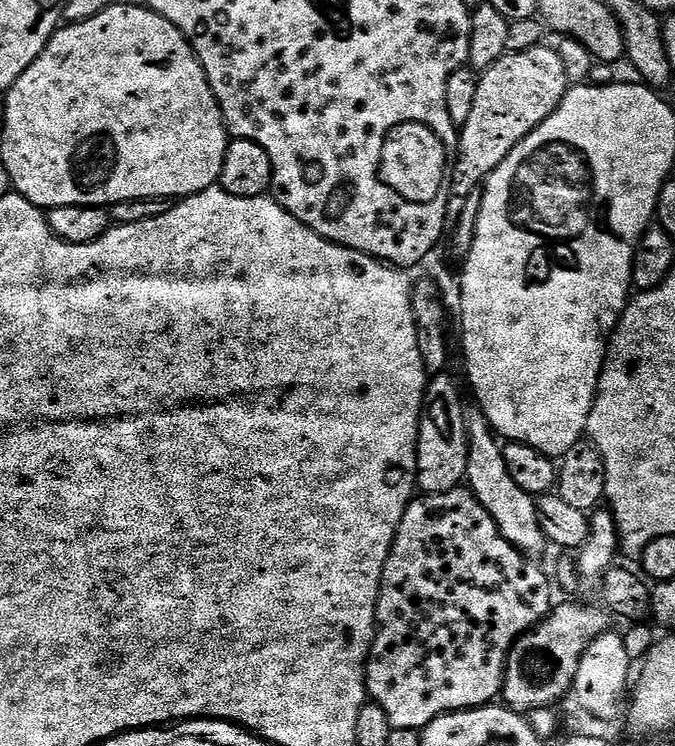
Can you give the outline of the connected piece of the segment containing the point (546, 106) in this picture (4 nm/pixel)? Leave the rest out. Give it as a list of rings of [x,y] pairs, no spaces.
[[[541,46],[508,52],[479,77],[470,118],[459,125],[456,154],[452,162],[452,181],[448,196],[448,219],[462,218],[466,198],[477,191],[489,174],[522,142],[558,110],[570,87],[568,68],[552,48]]]

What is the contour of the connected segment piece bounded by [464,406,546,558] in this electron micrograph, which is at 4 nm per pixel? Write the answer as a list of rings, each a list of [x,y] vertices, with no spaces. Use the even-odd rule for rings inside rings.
[[[472,406],[465,411],[464,421],[468,427],[468,475],[466,477],[467,487],[478,498],[478,502],[486,511],[494,518],[494,522],[498,526],[498,530],[508,541],[513,544],[516,549],[523,552],[525,557],[539,557],[539,552],[546,548],[544,531],[538,522],[538,510],[536,509],[536,501],[529,492],[524,492],[522,486],[518,486],[518,482],[514,482],[514,478],[510,478],[510,474],[506,470],[506,458],[504,457],[504,449],[501,441],[497,439],[489,426],[488,420],[484,417],[479,407]]]

